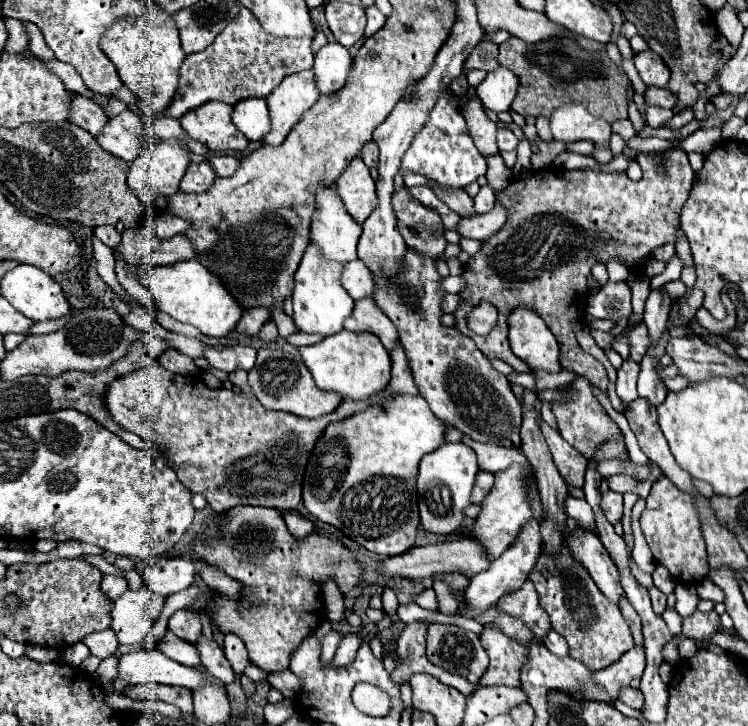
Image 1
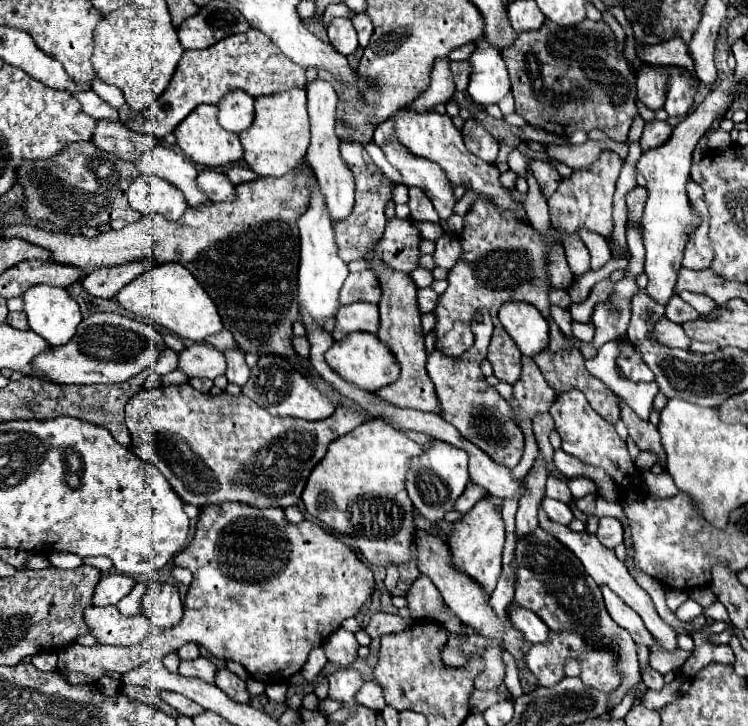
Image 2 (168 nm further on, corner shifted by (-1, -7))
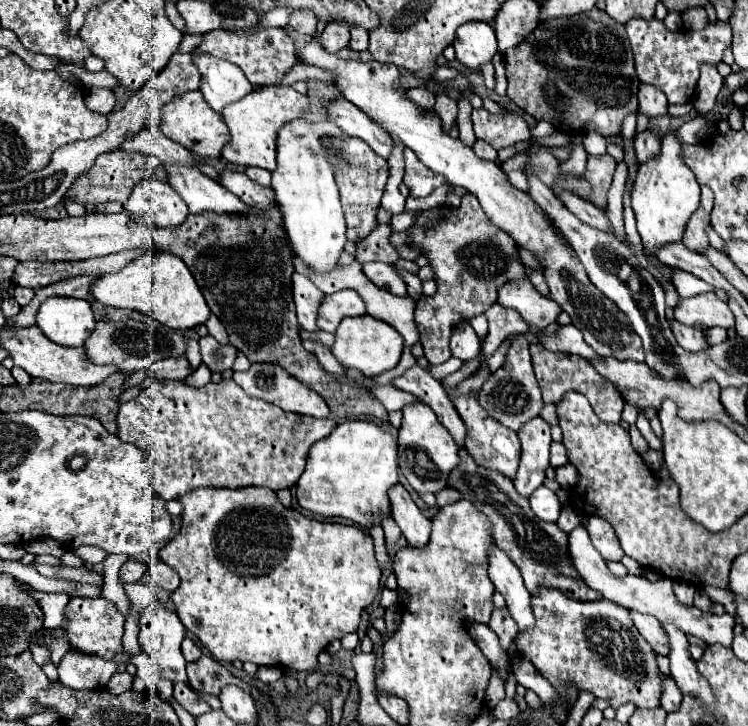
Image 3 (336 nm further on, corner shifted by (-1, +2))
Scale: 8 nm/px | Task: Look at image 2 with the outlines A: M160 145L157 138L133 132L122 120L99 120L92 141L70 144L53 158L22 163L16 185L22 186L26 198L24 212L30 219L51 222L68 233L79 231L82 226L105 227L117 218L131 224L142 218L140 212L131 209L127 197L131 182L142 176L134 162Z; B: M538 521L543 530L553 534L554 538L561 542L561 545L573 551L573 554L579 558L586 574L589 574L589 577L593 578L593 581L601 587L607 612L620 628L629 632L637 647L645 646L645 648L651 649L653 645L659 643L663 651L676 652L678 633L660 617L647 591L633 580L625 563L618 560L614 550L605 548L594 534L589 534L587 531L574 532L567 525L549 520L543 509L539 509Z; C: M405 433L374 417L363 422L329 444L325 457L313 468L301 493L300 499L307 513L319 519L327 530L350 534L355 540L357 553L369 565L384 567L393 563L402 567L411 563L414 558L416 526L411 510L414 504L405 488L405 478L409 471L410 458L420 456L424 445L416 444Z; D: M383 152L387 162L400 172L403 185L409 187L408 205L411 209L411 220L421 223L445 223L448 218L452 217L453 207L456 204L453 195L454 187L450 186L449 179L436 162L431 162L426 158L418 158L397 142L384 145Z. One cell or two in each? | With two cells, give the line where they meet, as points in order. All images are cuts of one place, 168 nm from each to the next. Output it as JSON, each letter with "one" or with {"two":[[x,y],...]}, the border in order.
{"A":{"two":[[91,143],[103,151],[108,151],[133,163]]},"B":{"two":[[601,587],[606,585],[616,593],[640,617],[645,628],[656,642]]},"C":"one","D":{"two":[[409,187],[416,186],[424,193],[441,222]]}}

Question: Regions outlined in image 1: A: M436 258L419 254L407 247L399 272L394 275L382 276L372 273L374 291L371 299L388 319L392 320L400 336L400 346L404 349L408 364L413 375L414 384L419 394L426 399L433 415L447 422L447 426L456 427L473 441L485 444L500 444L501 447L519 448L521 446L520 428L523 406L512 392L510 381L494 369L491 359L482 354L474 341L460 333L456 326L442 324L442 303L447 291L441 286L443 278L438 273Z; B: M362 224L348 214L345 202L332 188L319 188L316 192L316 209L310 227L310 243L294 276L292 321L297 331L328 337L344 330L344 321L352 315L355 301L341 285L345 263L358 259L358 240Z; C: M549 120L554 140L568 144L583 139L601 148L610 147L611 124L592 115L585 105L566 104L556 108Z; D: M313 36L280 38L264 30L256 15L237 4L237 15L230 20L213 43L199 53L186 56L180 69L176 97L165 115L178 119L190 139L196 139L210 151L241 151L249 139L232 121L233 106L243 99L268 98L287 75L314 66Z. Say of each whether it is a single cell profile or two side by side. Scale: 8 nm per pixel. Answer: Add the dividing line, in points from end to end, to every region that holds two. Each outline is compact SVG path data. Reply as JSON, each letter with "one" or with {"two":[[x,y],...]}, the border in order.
{"A":"one","B":{"two":[[310,241],[327,260],[334,260],[342,266]]},"C":"one","D":{"two":[[232,106],[223,101],[208,100],[194,109],[188,110],[179,120]]}}

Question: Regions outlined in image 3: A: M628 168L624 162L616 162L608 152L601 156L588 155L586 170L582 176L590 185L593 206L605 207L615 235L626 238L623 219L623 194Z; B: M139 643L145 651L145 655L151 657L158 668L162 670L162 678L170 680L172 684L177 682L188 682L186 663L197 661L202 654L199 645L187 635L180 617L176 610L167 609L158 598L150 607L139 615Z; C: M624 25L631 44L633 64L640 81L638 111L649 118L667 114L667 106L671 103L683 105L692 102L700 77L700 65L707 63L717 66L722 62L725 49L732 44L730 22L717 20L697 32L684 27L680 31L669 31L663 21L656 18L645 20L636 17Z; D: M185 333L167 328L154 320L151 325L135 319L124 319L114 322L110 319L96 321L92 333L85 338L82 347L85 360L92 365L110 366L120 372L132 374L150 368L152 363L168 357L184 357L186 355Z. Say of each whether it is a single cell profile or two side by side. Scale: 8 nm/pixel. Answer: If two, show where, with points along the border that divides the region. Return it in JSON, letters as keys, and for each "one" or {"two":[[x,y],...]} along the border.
{"A":{"two":[[616,162],[607,191],[605,207]]},"B":{"two":[[186,634],[181,641],[180,648],[182,656],[188,661]]},"C":{"two":[[640,83],[652,84],[665,95],[670,103]]},"D":"one"}

